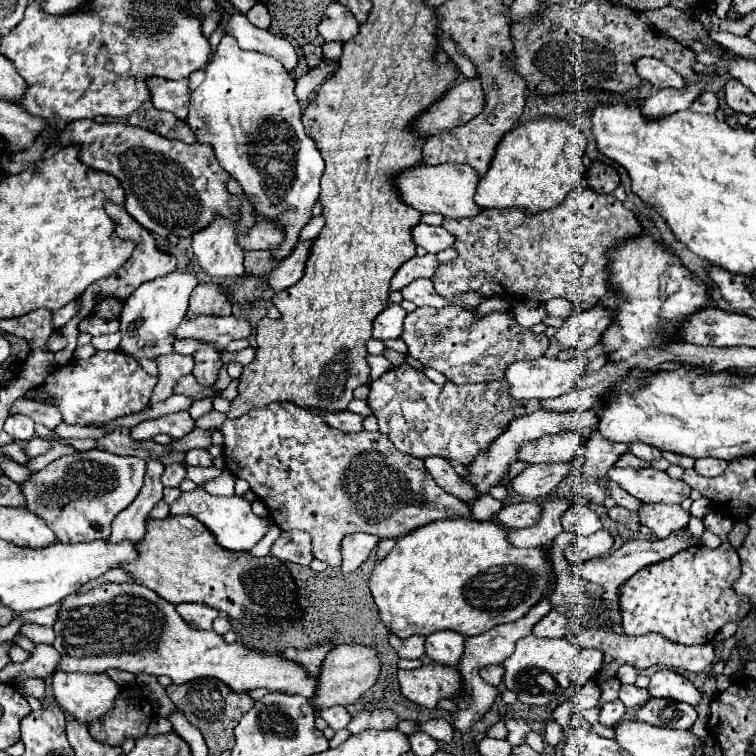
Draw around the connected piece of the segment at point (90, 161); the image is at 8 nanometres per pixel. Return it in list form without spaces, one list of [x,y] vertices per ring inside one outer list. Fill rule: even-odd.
[[[81,119],[67,123],[51,145],[77,145],[81,163],[117,177],[125,189],[127,213],[155,235],[191,237],[193,233],[209,227],[215,217],[223,217],[235,225],[237,245],[245,251],[279,247],[285,239],[285,231],[279,229],[279,223],[255,209],[255,223],[247,233],[239,231],[241,203],[249,203],[249,195],[231,195],[227,191],[231,175],[217,163],[213,147],[207,143],[187,145],[125,123],[95,123]]]

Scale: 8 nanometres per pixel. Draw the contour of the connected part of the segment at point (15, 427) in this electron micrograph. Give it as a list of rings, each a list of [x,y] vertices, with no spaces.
[[[11,415],[7,417],[3,431],[7,431],[15,441],[29,441],[35,431],[33,431],[33,421],[25,415]]]

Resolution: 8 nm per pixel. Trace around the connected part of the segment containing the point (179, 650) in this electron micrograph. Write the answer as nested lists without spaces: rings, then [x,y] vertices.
[[[105,583],[87,593],[67,595],[57,613],[53,631],[57,635],[53,647],[61,655],[61,663],[59,663],[61,671],[103,673],[115,667],[135,675],[139,673],[157,675],[157,677],[167,675],[177,685],[197,677],[215,677],[227,683],[233,691],[251,691],[255,687],[265,687],[269,691],[287,691],[287,693],[305,695],[307,699],[313,697],[317,685],[317,681],[309,679],[307,673],[297,663],[289,663],[281,655],[261,655],[257,651],[245,649],[239,643],[231,643],[231,645],[225,643],[223,637],[219,637],[215,631],[197,631],[189,627],[181,619],[181,615],[177,615],[175,607],[169,601],[161,599],[151,589],[139,583]]]

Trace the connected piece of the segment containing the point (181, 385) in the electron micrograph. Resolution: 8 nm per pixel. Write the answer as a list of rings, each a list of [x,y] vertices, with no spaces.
[[[183,375],[183,377],[175,383],[173,393],[181,393],[181,395],[187,395],[187,397],[193,397],[193,399],[205,399],[205,397],[217,395],[215,387],[207,387],[207,389],[201,387],[201,385],[193,379],[193,375]]]

